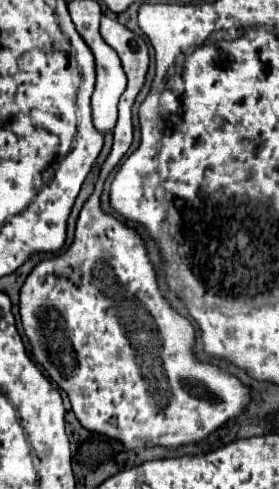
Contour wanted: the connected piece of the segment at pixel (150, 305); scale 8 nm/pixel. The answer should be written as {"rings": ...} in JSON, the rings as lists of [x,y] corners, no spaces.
{"rings":[[[103,16],[101,18],[101,36],[103,40],[117,52],[117,56],[121,58],[123,62],[123,68],[125,68],[125,74],[127,74],[127,90],[121,94],[121,100],[119,100],[119,118],[117,118],[117,124],[113,128],[113,148],[107,156],[107,160],[103,162],[101,166],[101,174],[99,174],[99,180],[95,184],[95,190],[93,194],[89,196],[89,200],[83,204],[81,212],[79,212],[79,218],[77,218],[77,224],[75,224],[75,238],[73,238],[73,244],[69,246],[67,252],[59,254],[59,256],[53,256],[53,258],[45,258],[41,260],[31,272],[29,276],[25,278],[23,286],[21,286],[21,300],[19,300],[19,314],[21,314],[21,324],[23,324],[23,330],[25,330],[25,336],[29,340],[29,346],[31,346],[31,354],[35,356],[35,360],[47,370],[47,374],[59,384],[59,388],[63,388],[71,400],[71,408],[77,416],[77,420],[81,422],[83,428],[87,428],[89,432],[97,432],[97,434],[103,434],[103,436],[109,436],[109,438],[115,438],[119,440],[127,450],[137,450],[137,448],[153,448],[153,446],[163,446],[163,448],[179,448],[179,446],[185,446],[185,444],[193,444],[193,442],[199,442],[199,440],[205,440],[207,436],[211,436],[217,428],[221,428],[225,422],[241,416],[249,402],[251,402],[251,388],[245,386],[237,376],[217,368],[217,366],[211,366],[207,362],[201,362],[195,352],[193,352],[193,346],[195,346],[195,328],[193,324],[177,314],[171,306],[169,306],[169,300],[161,294],[159,290],[159,284],[157,284],[157,272],[153,268],[153,262],[147,254],[147,246],[145,246],[145,240],[143,236],[125,224],[121,220],[117,220],[115,216],[107,214],[101,210],[101,190],[103,190],[103,182],[107,178],[107,174],[117,166],[117,162],[123,158],[123,154],[129,150],[131,146],[131,140],[133,140],[133,104],[135,104],[135,98],[137,94],[141,92],[143,84],[145,84],[145,76],[147,76],[147,68],[149,68],[149,50],[147,50],[147,42],[131,32],[129,28],[121,26],[119,22]]]}

